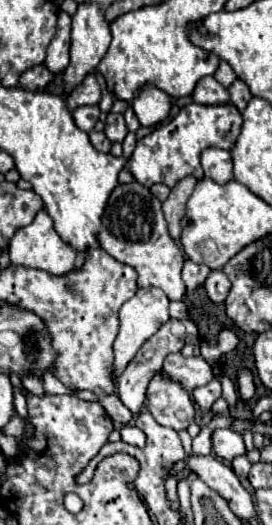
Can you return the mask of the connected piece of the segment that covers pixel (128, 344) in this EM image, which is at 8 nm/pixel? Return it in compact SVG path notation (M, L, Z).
M139 288L137 294L121 306L119 320L121 320L121 328L115 340L115 362L113 362L115 376L123 374L125 366L135 358L143 342L147 342L147 338L151 338L161 328L161 324L169 320L169 298L159 288Z

